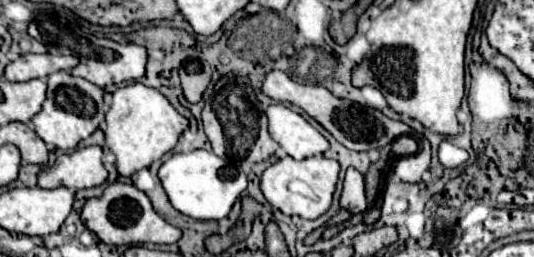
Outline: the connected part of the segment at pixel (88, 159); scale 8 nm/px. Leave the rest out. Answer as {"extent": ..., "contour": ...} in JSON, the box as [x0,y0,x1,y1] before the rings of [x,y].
{"extent":[37,147,107,191],"contour":[[[101,147],[75,149],[57,157],[51,167],[39,171],[37,185],[41,189],[67,187],[69,191],[79,191],[87,187],[99,187],[107,181],[107,169],[101,163]]]}

